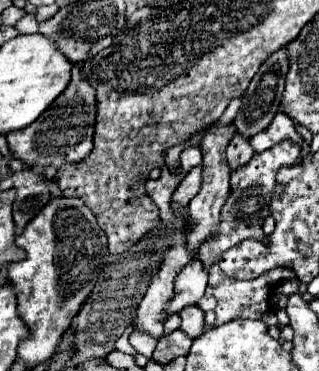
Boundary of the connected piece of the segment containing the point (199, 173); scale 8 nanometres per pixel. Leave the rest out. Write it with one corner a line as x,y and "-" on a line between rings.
195,166
195,168
191,168
189,174
187,174
187,176
183,178
183,182
179,184
179,188
175,190
171,204
187,206
189,200
199,192
201,182
203,182
203,166

